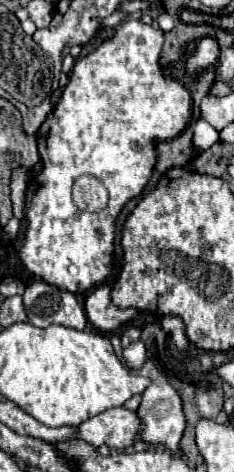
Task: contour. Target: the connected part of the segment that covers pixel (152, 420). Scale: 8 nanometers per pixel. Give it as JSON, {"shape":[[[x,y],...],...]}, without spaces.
{"shape":[[[147,361],[139,369],[139,375],[151,379],[151,385],[145,389],[143,401],[141,401],[139,409],[137,409],[137,413],[139,413],[141,421],[143,421],[139,439],[143,439],[147,443],[153,443],[153,445],[157,445],[157,443],[165,445],[171,453],[179,453],[179,441],[181,441],[183,429],[185,429],[185,415],[183,415],[183,405],[181,405],[179,393],[173,389],[169,379],[153,365],[153,361]]]}

